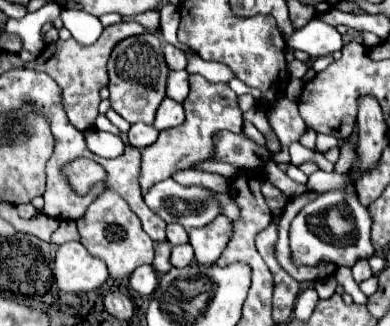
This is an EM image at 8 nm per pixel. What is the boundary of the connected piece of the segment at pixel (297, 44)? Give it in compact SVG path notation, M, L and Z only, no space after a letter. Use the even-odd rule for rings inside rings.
M313 18L305 28L293 32L287 38L287 46L293 50L303 50L311 58L327 56L343 48L343 36L329 24Z

